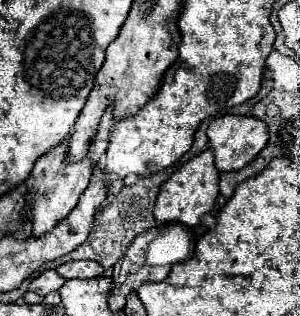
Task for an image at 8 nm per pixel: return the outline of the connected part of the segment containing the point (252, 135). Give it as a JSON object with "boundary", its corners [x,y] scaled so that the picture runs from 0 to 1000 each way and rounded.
{"boundary":[[[743,367],[697,392],[697,462],[737,544],[817,532],[890,456],[890,399],[843,367]]]}

